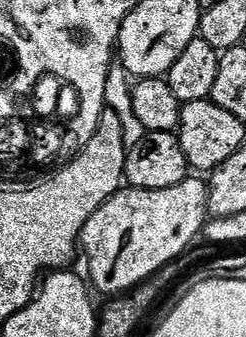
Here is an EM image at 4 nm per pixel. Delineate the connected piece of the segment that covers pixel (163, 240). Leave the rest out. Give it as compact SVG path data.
M188 178L168 188L124 187L113 198L109 198L95 212L94 223L99 224L99 256L111 271L111 284L116 293L122 294L147 280L157 270L188 251L187 247L206 229L209 223L207 203L211 196L203 180Z

